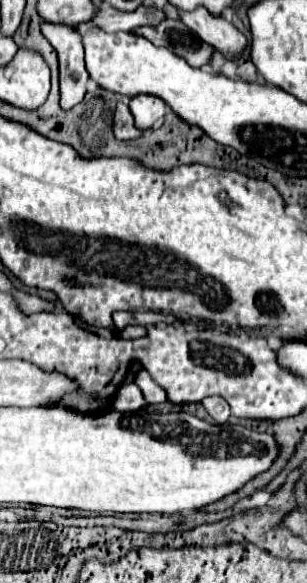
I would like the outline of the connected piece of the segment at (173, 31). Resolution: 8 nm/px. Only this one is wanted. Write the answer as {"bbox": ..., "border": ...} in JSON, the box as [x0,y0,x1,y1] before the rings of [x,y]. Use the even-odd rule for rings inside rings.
{"bbox":[133,18,213,66],"border":[[[165,18],[161,24],[157,24],[153,28],[149,28],[149,26],[135,28],[133,34],[145,36],[155,46],[169,48],[171,52],[175,52],[177,56],[183,56],[193,66],[205,66],[205,64],[209,64],[211,54],[213,54],[213,48],[209,44],[205,44],[201,38],[197,38],[179,20]]]}

